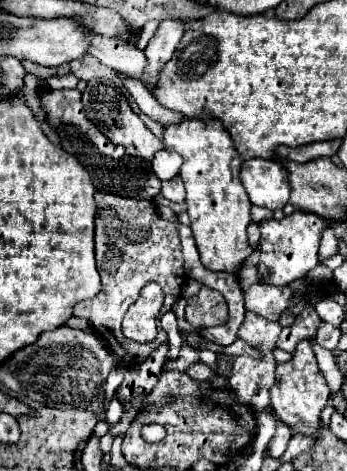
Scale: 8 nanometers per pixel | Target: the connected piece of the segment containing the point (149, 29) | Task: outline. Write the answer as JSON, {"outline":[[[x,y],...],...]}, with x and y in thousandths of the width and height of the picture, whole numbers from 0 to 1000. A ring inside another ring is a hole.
{"outline":[[[444,45],[424,47],[409,62],[409,68],[401,79],[398,87],[398,102],[403,106],[415,106],[438,76],[444,74],[447,66],[455,59],[458,49],[447,49]]]}

